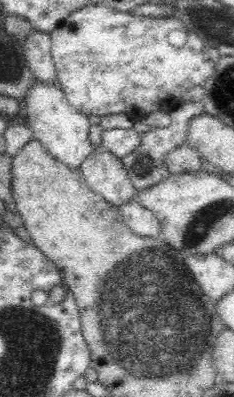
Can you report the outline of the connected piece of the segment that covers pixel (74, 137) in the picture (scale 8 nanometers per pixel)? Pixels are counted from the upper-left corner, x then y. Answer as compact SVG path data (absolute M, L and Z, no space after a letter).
M35 81L27 92L25 106L28 110L28 123L32 138L37 139L53 155L55 160L70 169L80 170L81 163L97 150L89 140L91 124L87 115L75 110L66 99L58 83L41 83Z

